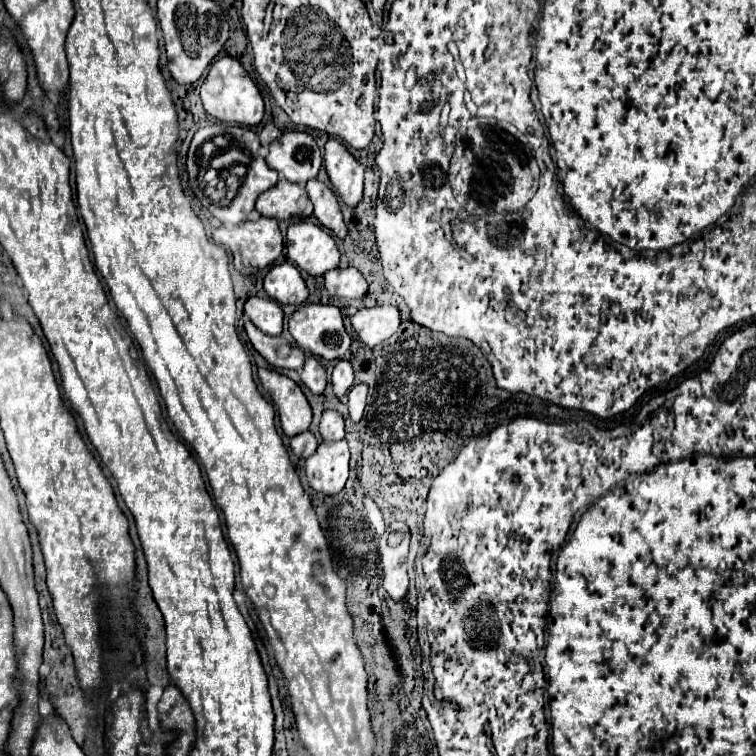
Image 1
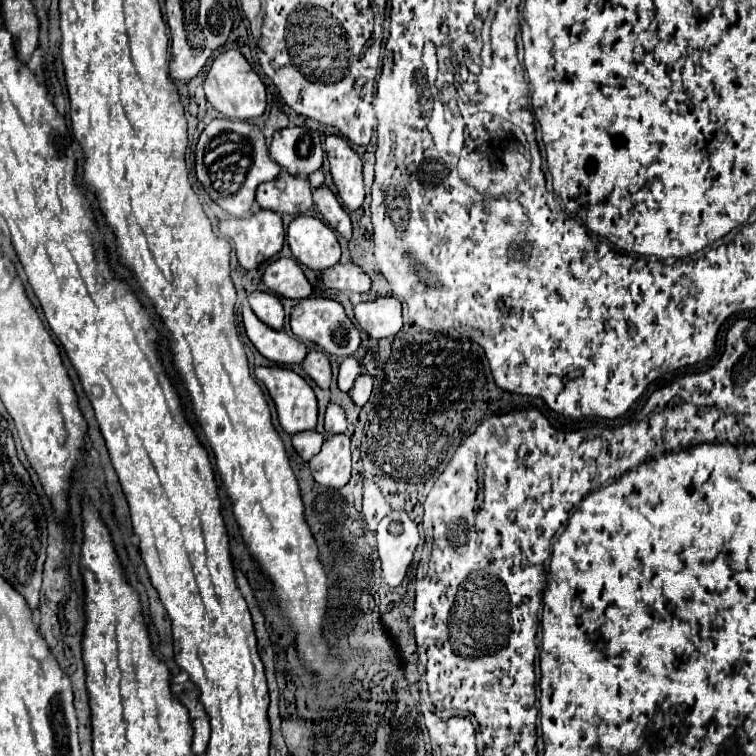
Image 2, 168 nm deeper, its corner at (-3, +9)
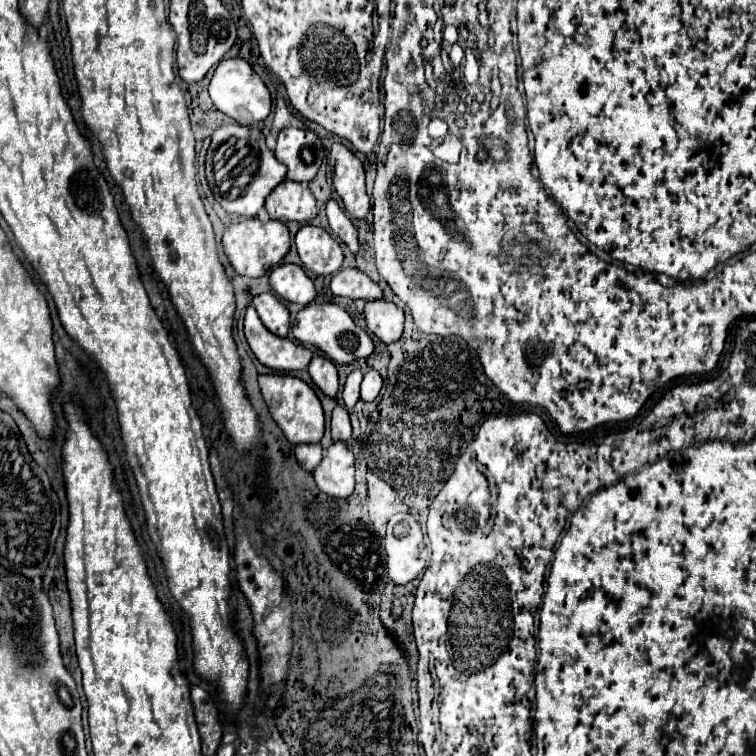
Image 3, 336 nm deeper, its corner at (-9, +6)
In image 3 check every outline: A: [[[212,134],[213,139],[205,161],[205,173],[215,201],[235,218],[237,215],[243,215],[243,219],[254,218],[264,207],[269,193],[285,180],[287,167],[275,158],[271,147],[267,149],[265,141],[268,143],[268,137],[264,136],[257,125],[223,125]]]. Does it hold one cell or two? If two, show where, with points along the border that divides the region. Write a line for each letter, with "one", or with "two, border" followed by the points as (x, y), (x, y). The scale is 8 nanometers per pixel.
A: one

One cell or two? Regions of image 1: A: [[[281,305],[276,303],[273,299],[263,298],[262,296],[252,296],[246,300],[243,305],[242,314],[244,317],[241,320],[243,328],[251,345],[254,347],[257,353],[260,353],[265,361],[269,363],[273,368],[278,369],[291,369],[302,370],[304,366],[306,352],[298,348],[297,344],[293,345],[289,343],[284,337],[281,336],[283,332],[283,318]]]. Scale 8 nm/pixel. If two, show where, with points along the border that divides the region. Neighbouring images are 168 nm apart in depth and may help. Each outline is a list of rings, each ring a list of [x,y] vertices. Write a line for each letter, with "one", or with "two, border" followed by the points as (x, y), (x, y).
A: two, border (244, 317), (246, 316), (267, 334), (280, 336)

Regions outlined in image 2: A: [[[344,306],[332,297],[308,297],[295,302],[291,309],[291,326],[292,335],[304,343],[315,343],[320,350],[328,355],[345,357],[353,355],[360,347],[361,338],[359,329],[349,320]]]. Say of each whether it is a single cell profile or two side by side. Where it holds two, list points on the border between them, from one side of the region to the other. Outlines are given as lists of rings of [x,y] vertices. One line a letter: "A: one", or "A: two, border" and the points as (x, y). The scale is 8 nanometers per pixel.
A: one

